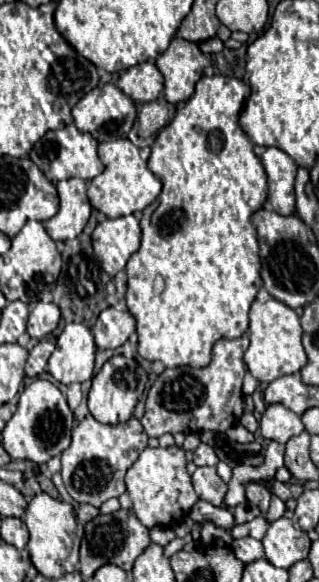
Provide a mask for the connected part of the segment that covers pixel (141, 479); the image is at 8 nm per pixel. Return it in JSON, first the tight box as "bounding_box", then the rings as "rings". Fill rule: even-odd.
{"bounding_box":[126,446,198,528],"rings":[[[178,446],[144,448],[138,460],[126,472],[126,492],[134,502],[136,516],[146,528],[154,528],[158,524],[162,526],[178,524],[198,502],[190,474],[186,472],[184,450]]]}

